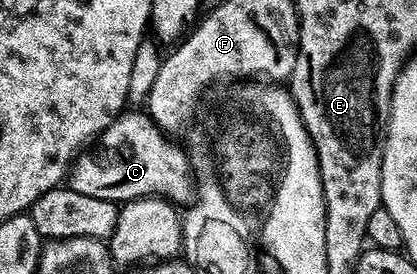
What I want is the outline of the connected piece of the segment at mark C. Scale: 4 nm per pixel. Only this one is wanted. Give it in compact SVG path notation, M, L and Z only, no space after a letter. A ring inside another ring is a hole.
M124 111L115 118L114 123L100 133L78 157L71 163L69 187L89 195L93 199L109 199L116 203L141 200L143 197L160 197L168 193L175 201L190 202L193 197L193 170L188 157L179 145L174 145L172 138L160 129L158 123L143 111Z

